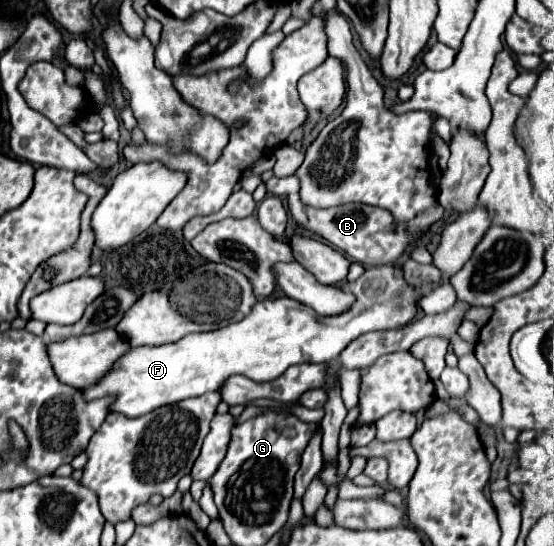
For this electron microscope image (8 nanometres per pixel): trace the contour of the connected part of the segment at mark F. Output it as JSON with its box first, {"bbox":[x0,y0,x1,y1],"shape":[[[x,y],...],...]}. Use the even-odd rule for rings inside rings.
{"bbox":[83,265,417,417],"shape":[[[383,265],[377,269],[365,269],[359,279],[345,281],[341,287],[355,295],[355,303],[347,313],[321,317],[307,305],[289,297],[263,299],[253,307],[253,313],[239,323],[209,333],[193,333],[169,345],[131,349],[117,361],[111,373],[107,373],[97,385],[85,389],[83,395],[85,399],[97,399],[117,393],[111,411],[119,411],[127,417],[141,417],[157,407],[217,391],[229,375],[245,375],[263,383],[281,377],[291,365],[335,361],[359,335],[403,327],[417,315],[417,297],[405,281],[401,267]]]}

